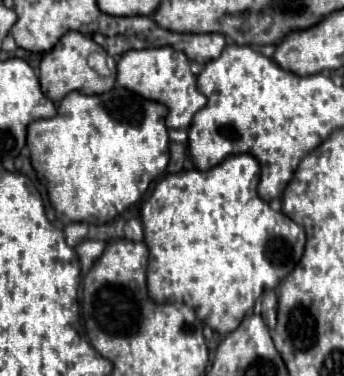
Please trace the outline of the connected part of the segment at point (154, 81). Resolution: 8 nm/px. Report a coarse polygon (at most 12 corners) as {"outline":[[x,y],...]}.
{"outline":[[131,50],[117,82],[169,108],[167,128],[187,130],[207,98],[183,52]]}

